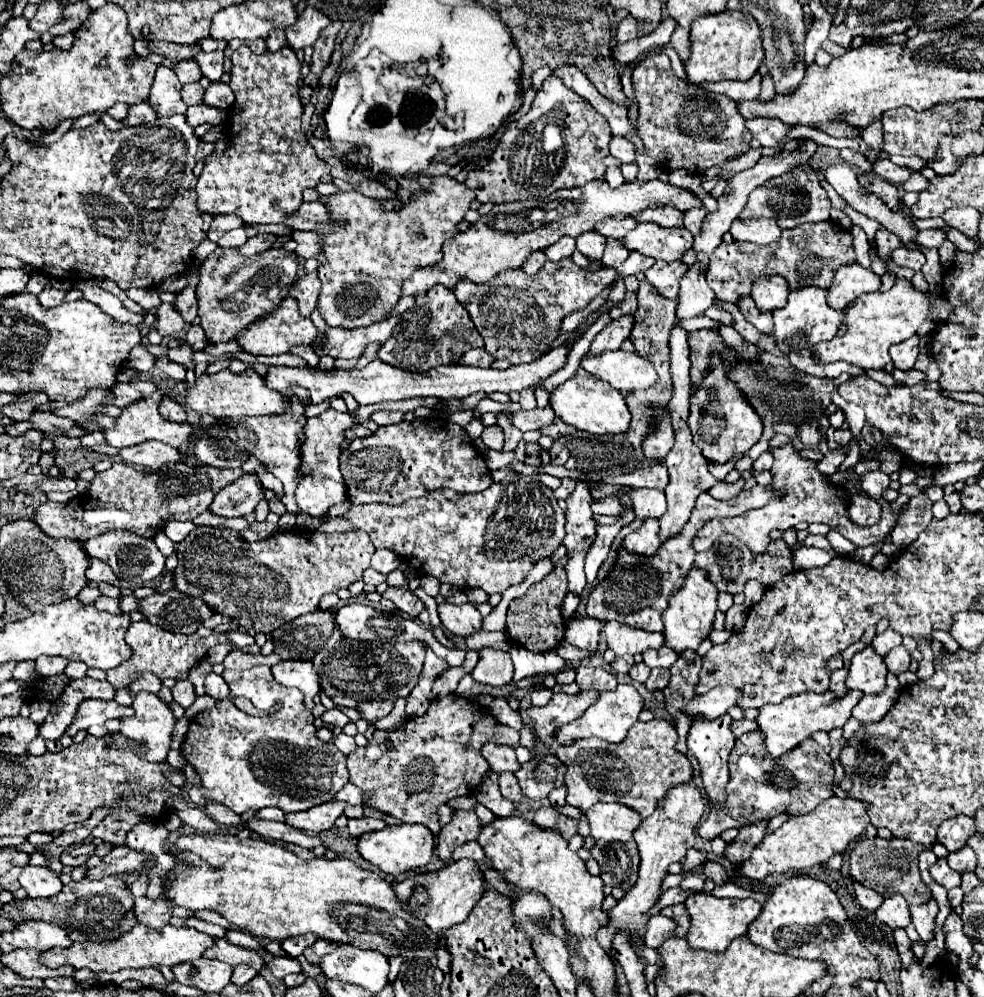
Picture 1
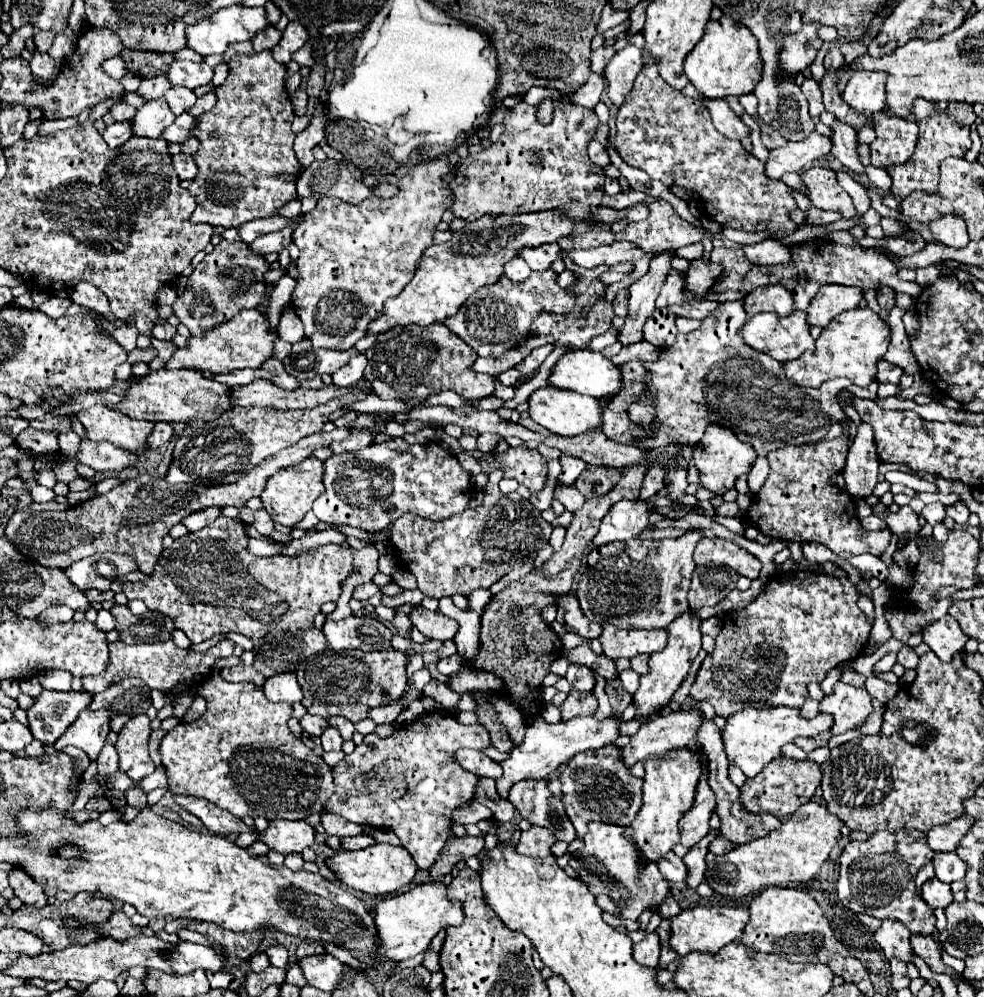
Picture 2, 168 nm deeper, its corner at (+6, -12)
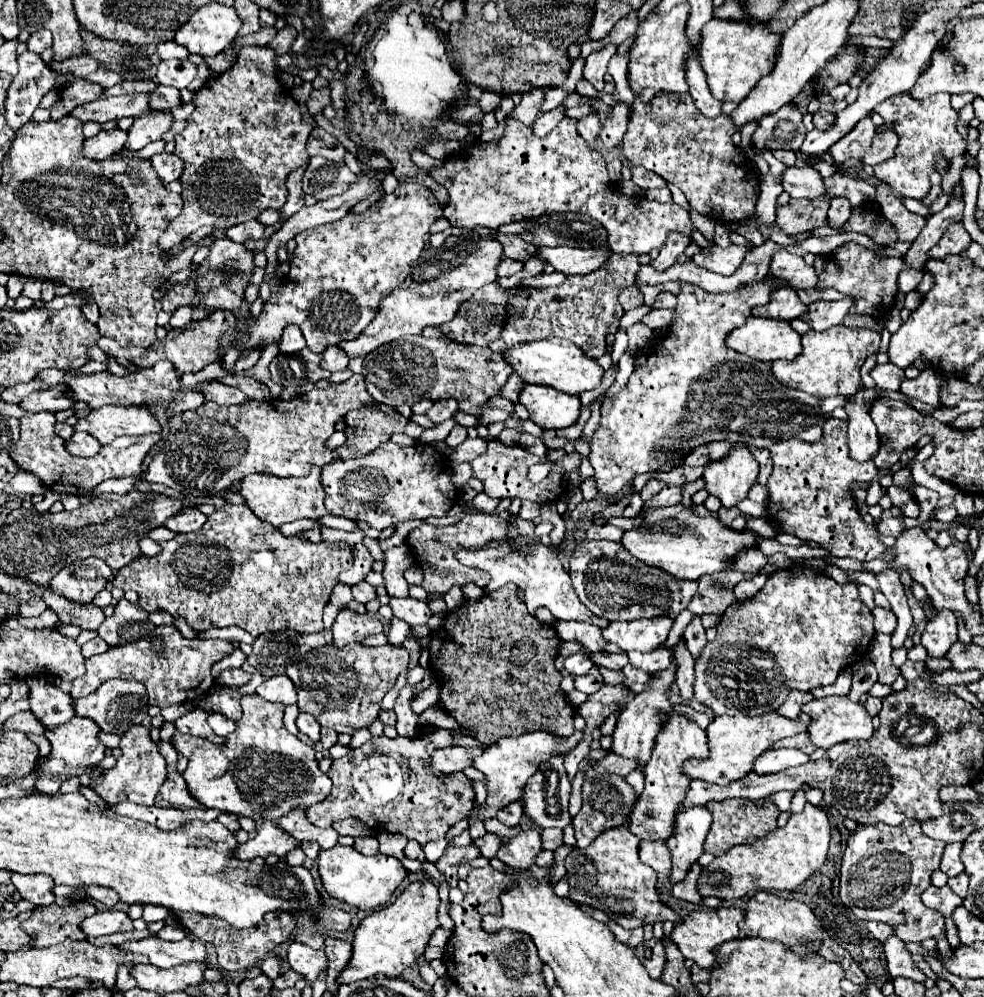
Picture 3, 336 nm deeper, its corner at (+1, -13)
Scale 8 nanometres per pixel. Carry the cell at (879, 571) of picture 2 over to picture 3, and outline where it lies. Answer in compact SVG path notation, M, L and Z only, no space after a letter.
M893 569L881 571L877 575L877 581L879 581L879 587L881 587L883 595L889 599L893 613L897 615L897 629L893 633L891 645L901 647L905 637L907 637L907 633L909 633L909 627L913 623L913 615L911 615L911 609L909 609L909 603L907 603L903 583L899 581L899 573L893 571Z

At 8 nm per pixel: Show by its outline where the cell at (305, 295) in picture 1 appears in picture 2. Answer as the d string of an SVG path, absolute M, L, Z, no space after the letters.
M284 306L282 316L280 316L280 324L278 324L278 334L282 336L282 340L294 344L300 342L304 338L304 326L302 320L298 320L298 314L294 312L294 308Z

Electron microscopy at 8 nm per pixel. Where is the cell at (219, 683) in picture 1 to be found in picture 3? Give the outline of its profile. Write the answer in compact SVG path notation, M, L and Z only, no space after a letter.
M195 707L193 711L189 711L181 719L177 719L175 727L177 727L179 733L189 733L189 735L195 735L195 737L203 737L203 739L209 739L215 745L225 743L225 737L215 735L213 729L207 725L207 713L199 707Z

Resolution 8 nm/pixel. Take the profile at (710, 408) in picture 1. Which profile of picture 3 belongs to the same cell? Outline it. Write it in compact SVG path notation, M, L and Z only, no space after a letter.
M735 447L731 455L723 461L713 461L705 469L705 489L715 495L725 509L739 505L749 489L757 483L759 465L751 451L745 447Z

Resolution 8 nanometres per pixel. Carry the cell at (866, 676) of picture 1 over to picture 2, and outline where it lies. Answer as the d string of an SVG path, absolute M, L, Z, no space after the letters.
M842 680L834 686L834 692L820 702L820 712L834 716L832 734L842 734L860 726L872 712L872 696L866 686L856 688Z

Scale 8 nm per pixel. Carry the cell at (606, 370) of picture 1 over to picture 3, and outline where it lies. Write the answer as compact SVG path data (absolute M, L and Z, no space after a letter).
M547 337L547 339L535 339L529 343L513 345L503 353L503 357L525 383L549 385L569 395L579 395L583 391L597 387L605 373L603 367L597 365L593 359L585 357L575 343L561 337Z

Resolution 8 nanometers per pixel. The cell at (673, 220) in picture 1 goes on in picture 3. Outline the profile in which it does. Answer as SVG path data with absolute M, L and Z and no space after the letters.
M509 119L507 127L501 135L501 139L493 139L489 143L471 143L461 147L455 155L447 157L441 167L431 167L427 171L437 183L441 183L449 191L449 205L445 207L443 217L453 225L461 227L463 231L471 231L475 225L497 229L505 223L515 223L521 219L533 219L547 211L579 211L591 215L595 221L599 221L607 229L607 245L615 253L649 253L651 249L661 249L667 235L671 231L679 231L689 235L691 233L691 217L681 207L671 203L657 203L649 201L645 197L617 197L619 191L615 191L613 181L607 175L605 169L605 157L591 149L583 137L579 137L575 119L563 119L549 135L535 137L531 135L531 127Z

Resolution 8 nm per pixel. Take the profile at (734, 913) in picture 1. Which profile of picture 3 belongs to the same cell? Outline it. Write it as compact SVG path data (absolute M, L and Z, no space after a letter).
M721 907L721 909L697 909L697 911L691 911L683 923L675 925L673 933L671 933L671 939L673 943L679 947L679 951L683 953L685 959L693 959L701 969L715 969L717 965L717 957L709 957L709 953L725 943L725 941L731 941L731 939L737 939L739 937L739 921L743 919L743 909L739 907Z

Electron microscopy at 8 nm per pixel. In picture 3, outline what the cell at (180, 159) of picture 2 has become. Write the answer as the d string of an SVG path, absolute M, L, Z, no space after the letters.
M157 153L149 161L151 161L151 167L155 169L157 177L161 179L161 183L171 183L171 181L179 179L183 173L183 161L175 159L173 153Z

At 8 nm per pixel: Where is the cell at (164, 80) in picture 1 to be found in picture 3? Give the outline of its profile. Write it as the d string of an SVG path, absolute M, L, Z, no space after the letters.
M159 113L159 115L143 115L135 117L133 125L127 131L127 143L125 149L139 151L145 145L159 141L161 135L171 127L173 117L169 113Z

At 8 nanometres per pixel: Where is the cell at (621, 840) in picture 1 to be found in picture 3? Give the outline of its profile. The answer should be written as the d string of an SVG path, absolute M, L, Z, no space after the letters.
M615 827L605 831L601 837L597 837L587 849L581 849L577 857L567 855L565 867L571 885L569 899L607 913L607 917L617 925L621 925L623 929L635 929L647 923L655 925L665 921L677 925L683 919L659 901L655 891L657 875L649 865L641 863L637 853L639 841L641 839L629 833L629 829Z

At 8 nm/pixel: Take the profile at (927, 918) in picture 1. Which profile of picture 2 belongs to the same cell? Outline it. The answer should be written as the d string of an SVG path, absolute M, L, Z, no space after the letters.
M912 934L910 942L912 942L914 952L932 968L932 972L944 972L944 974L954 976L954 970L950 970L946 964L942 964L940 950L936 948L936 944L934 944L934 940L930 936L914 936Z

